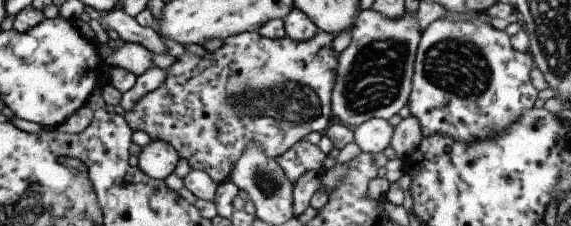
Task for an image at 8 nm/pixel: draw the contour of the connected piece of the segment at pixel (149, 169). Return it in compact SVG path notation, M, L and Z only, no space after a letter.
M151 140L142 147L138 158L138 167L150 178L165 180L170 176L180 160L176 149L166 141Z

